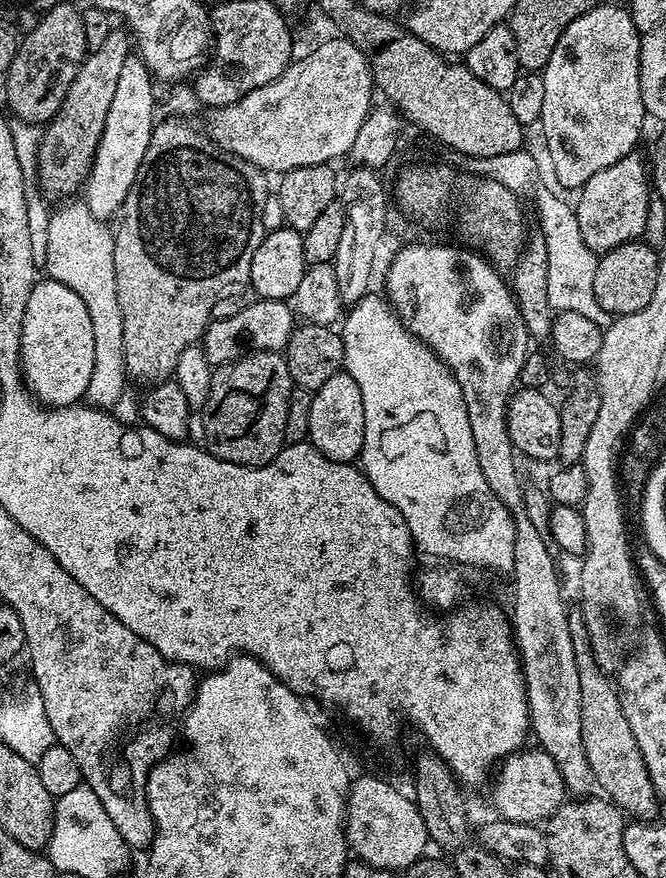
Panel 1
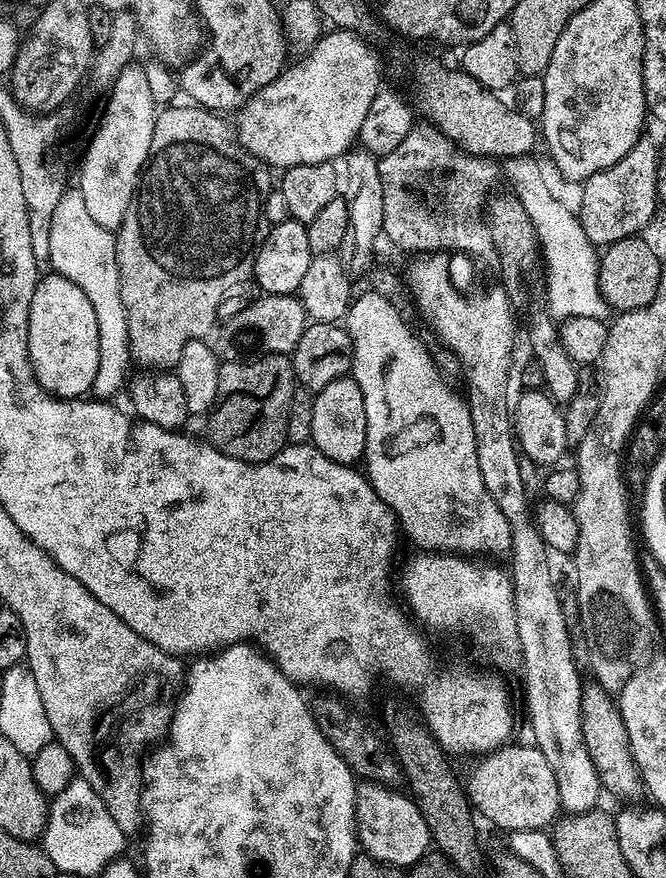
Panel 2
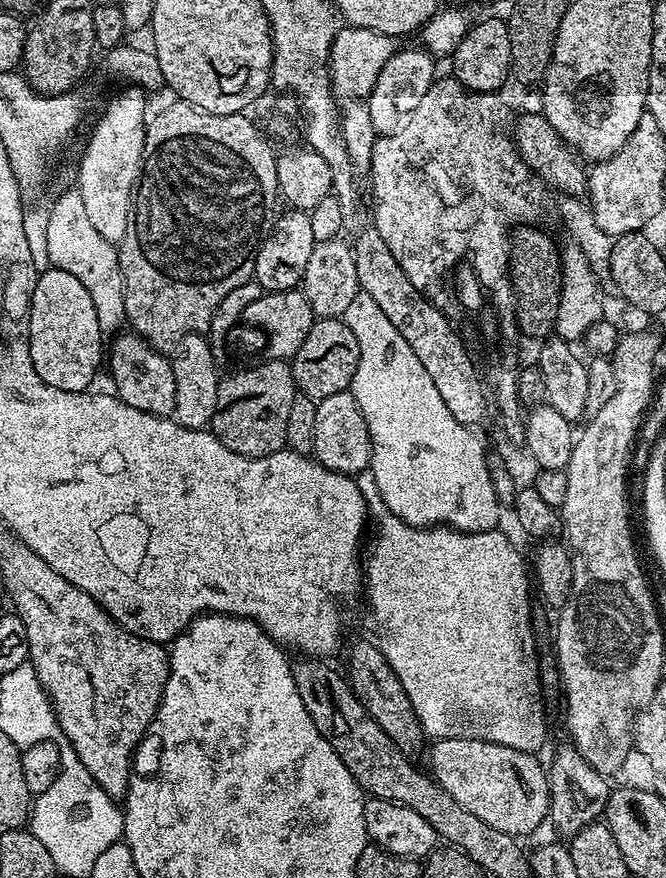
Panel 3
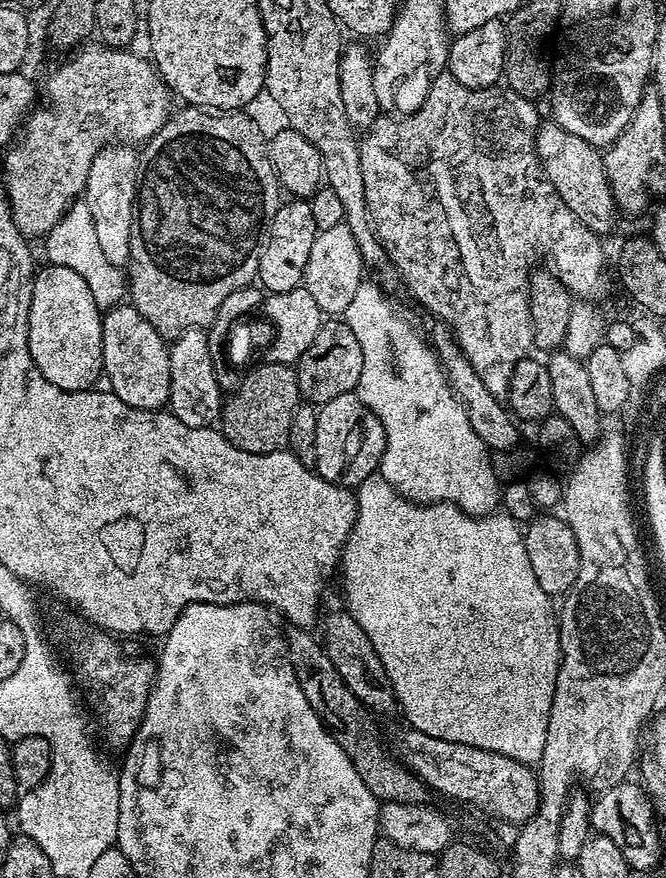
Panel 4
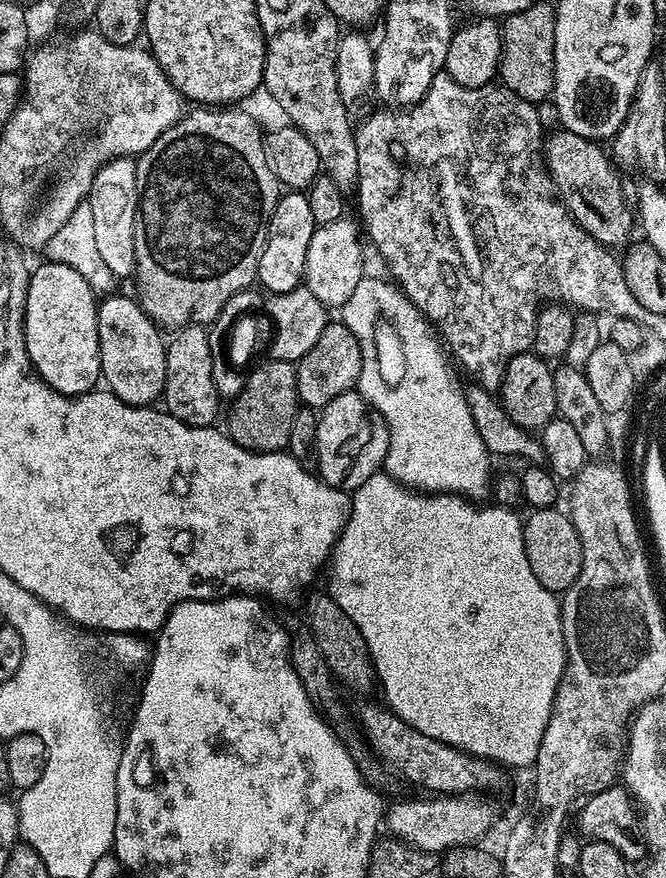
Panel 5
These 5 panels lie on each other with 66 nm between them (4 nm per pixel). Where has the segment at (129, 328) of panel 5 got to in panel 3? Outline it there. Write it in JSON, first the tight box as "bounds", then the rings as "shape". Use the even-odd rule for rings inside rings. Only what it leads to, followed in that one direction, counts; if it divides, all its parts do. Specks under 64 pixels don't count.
{"bounds":[106,330,176,417],"shape":[[[131,330],[121,331],[113,340],[116,341],[113,344],[111,341],[106,366],[112,370],[115,395],[119,396],[122,402],[126,402],[126,406],[134,406],[134,410],[142,410],[155,416],[171,417],[176,411],[171,359],[165,353],[157,352],[149,346],[147,340],[143,340],[139,334]]]}

